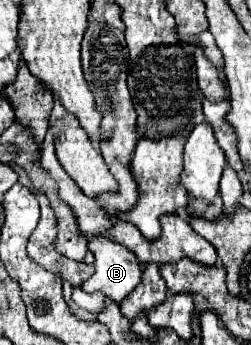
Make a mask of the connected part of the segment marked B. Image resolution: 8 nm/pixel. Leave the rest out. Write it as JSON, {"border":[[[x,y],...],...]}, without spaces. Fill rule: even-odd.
{"border":[[[92,238],[88,242],[88,250],[94,254],[94,274],[84,282],[84,292],[96,292],[102,290],[106,296],[110,296],[118,306],[128,298],[128,294],[140,284],[142,268],[136,260],[136,256],[120,246],[118,242],[112,242],[108,238]]]}

